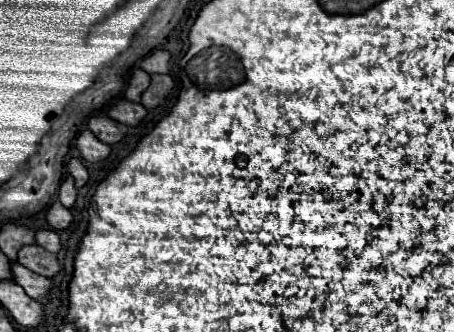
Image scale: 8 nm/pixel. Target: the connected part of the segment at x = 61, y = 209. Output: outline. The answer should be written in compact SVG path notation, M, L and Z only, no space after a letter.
M56 202L56 204L52 204L50 208L48 208L48 224L54 228L54 230L68 230L70 228L70 224L74 222L74 216L72 216L72 212L66 208L66 206L62 206L60 202Z

